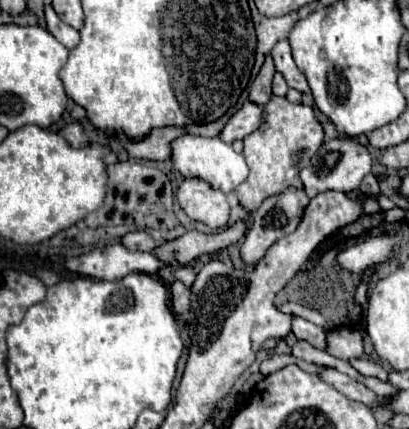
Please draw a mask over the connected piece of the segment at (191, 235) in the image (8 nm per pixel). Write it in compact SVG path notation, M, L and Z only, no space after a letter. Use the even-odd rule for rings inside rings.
M239 220L233 226L229 226L227 230L215 232L215 234L203 234L199 230L189 230L181 238L159 246L153 254L167 264L171 264L173 260L177 260L181 264L189 264L191 260L195 260L201 254L213 254L217 250L223 250L223 248L239 242L245 236L245 232L247 232L245 220Z

